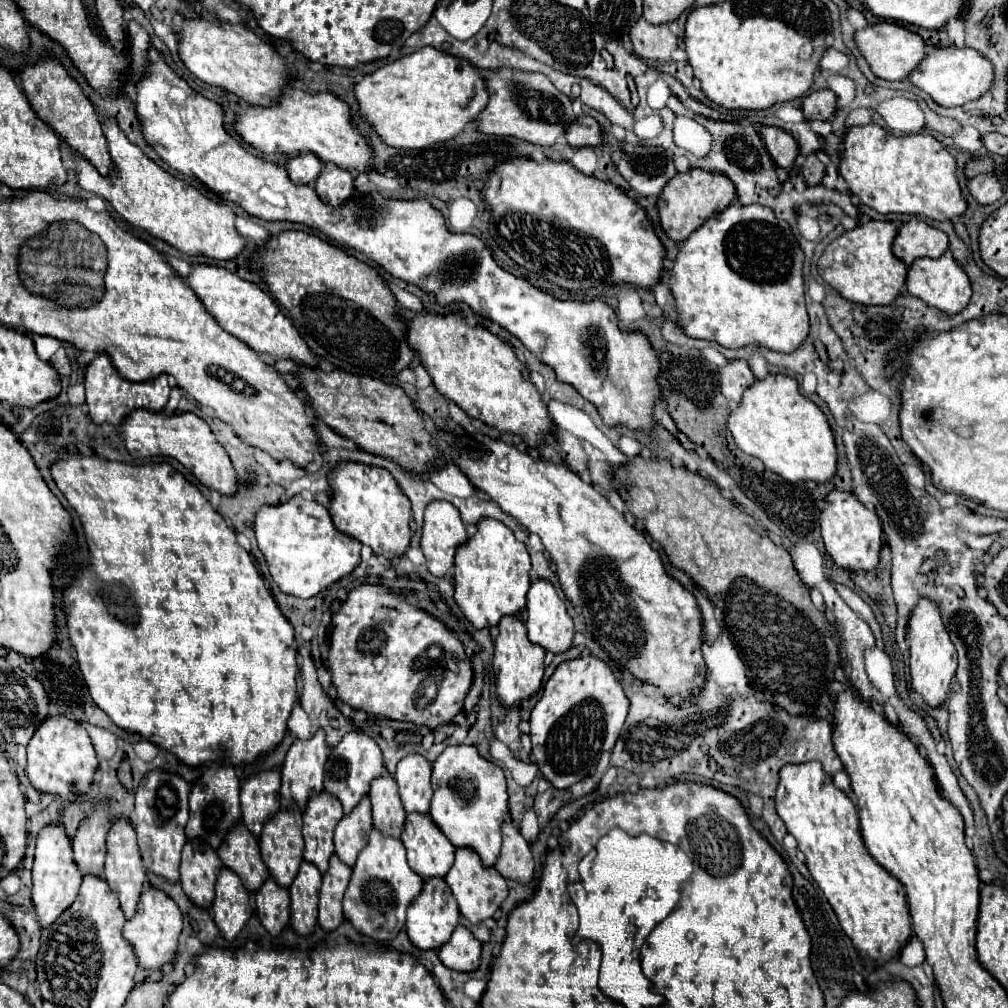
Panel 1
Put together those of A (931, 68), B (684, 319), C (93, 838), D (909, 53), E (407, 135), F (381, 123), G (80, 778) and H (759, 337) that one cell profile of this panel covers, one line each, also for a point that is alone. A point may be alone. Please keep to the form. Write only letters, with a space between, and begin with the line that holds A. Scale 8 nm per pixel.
A
B H
C
D
E F
G

